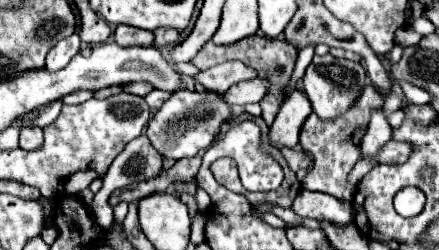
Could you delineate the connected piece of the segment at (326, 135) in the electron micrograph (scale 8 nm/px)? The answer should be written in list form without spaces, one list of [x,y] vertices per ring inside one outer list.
[[[366,86],[360,94],[360,100],[356,100],[346,110],[346,114],[342,114],[342,116],[338,116],[330,122],[320,120],[314,112],[308,116],[308,120],[300,128],[300,146],[314,160],[314,168],[302,180],[302,186],[306,190],[326,192],[330,196],[344,198],[348,202],[352,200],[354,186],[348,184],[348,172],[360,160],[360,140],[366,134],[366,128],[368,128],[368,122],[370,122],[370,110],[380,108],[382,104],[384,104],[384,96],[380,92],[376,92],[374,86]]]

